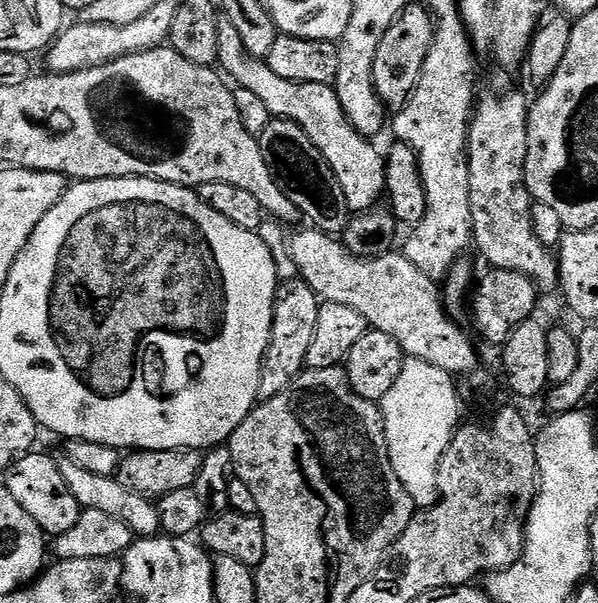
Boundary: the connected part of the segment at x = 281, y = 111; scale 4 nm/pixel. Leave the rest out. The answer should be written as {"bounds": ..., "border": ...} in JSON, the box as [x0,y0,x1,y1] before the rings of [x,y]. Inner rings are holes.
{"bounds":[216,17,386,213],"border":[[[223,17],[216,20],[216,37],[218,39],[217,64],[221,72],[229,80],[234,79],[235,86],[250,89],[270,109],[272,116],[278,119],[294,121],[314,141],[314,149],[322,153],[326,165],[336,179],[342,197],[346,201],[349,212],[359,213],[377,206],[385,194],[384,164],[386,162],[382,151],[375,147],[373,140],[359,135],[336,96],[335,86],[307,84],[305,82],[285,81],[271,72],[265,60],[255,59],[244,52],[242,39],[238,29],[231,26],[228,19]]]}

